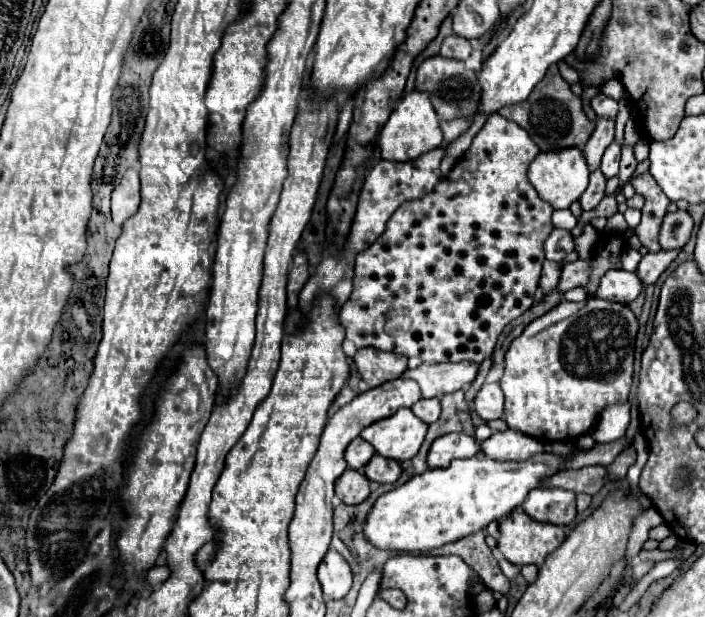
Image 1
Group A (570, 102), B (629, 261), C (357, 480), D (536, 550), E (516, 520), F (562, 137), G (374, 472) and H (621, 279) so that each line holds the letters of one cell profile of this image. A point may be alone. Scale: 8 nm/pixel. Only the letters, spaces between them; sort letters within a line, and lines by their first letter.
A F
B
C
D E
G
H

